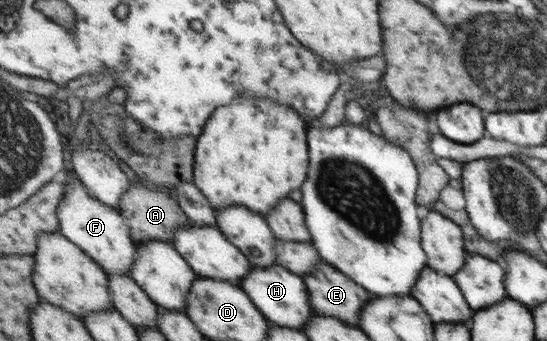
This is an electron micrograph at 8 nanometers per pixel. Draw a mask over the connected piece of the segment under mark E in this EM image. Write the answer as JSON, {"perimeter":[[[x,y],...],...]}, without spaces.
{"perimeter":[[[321,261],[308,275],[303,276],[312,307],[317,314],[337,316],[350,325],[359,324],[361,308],[371,300],[369,291],[325,262]]]}

